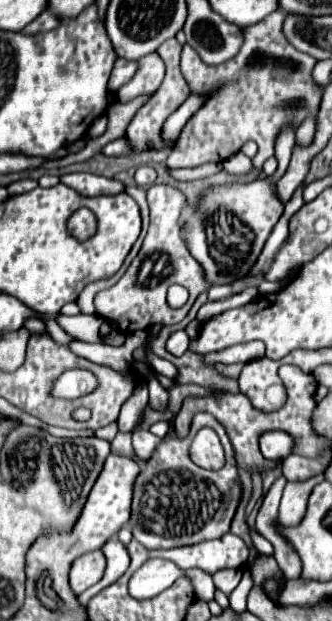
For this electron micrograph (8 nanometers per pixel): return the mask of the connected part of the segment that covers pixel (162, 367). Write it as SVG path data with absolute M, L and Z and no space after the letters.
M147 347L147 357L149 357L151 365L157 369L159 375L165 375L165 377L169 377L169 379L175 379L175 377L177 377L177 367L175 367L173 363L169 363L169 361L163 361L163 359L155 357L155 355L149 351L149 347Z

